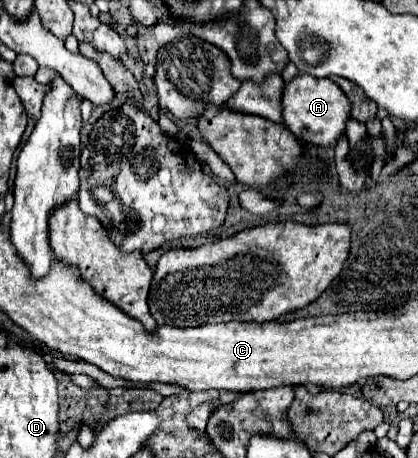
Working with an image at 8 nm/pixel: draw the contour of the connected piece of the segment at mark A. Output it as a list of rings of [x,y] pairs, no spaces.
[[[297,74],[291,82],[285,82],[281,94],[283,124],[301,140],[321,148],[335,148],[337,138],[345,134],[345,122],[349,118],[349,100],[343,90],[329,78],[315,78],[309,74]]]

